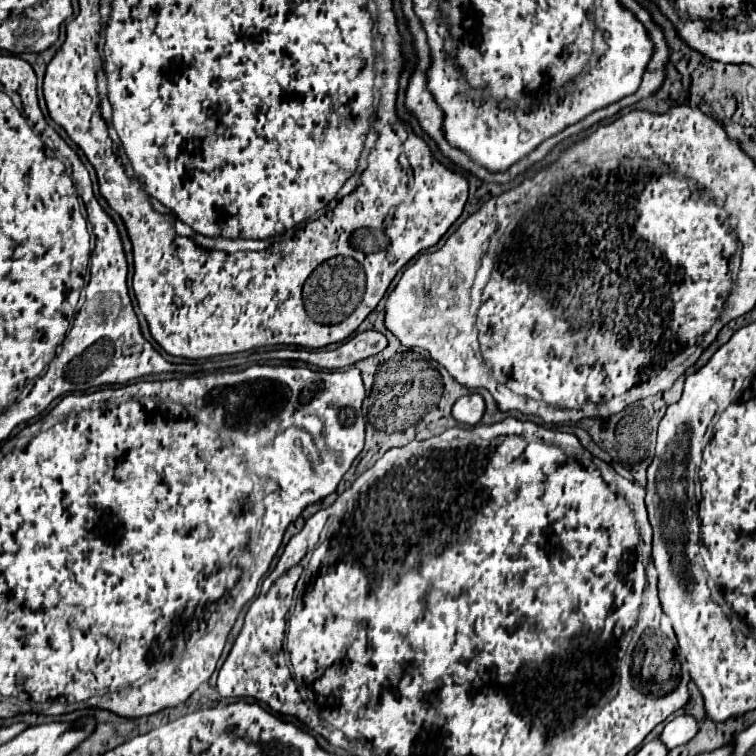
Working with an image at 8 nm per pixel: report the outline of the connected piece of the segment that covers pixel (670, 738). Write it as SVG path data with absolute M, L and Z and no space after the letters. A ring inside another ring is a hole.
M678 715L664 727L662 741L668 745L668 749L674 749L678 745L692 741L698 729L700 729L700 721L694 715Z

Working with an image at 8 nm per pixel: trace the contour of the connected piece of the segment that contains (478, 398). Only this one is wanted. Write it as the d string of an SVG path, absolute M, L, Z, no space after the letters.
M468 393L464 397L460 397L454 407L452 407L452 415L456 421L460 423L468 423L468 425L474 425L482 419L484 415L484 409L486 409L486 403L482 399L482 395L478 393Z

